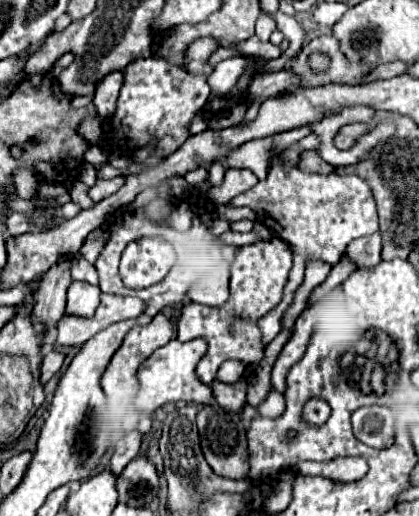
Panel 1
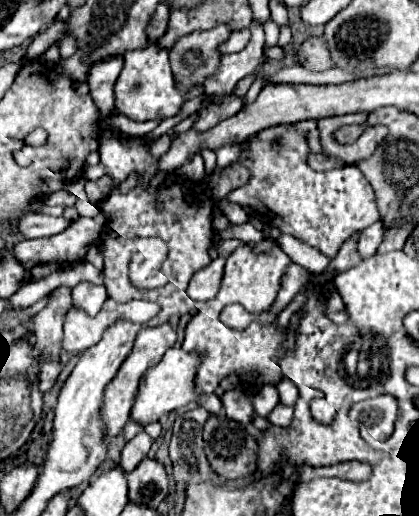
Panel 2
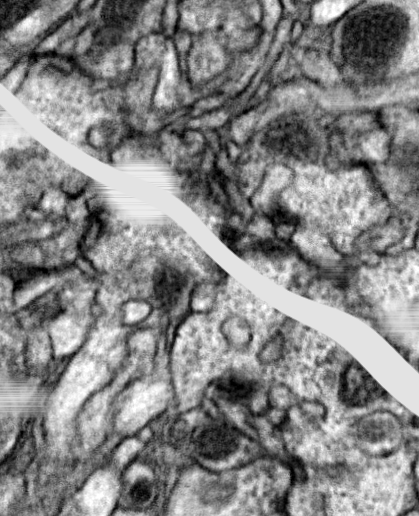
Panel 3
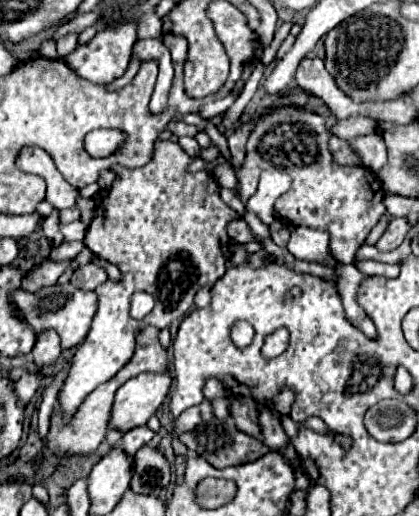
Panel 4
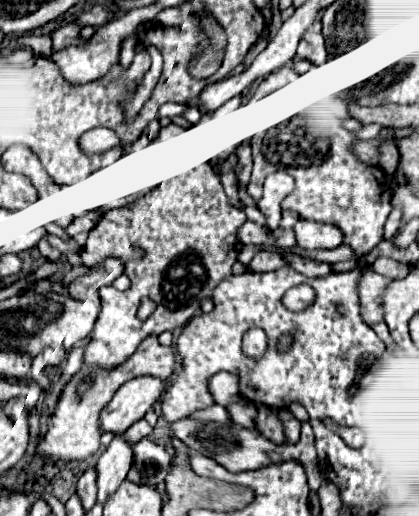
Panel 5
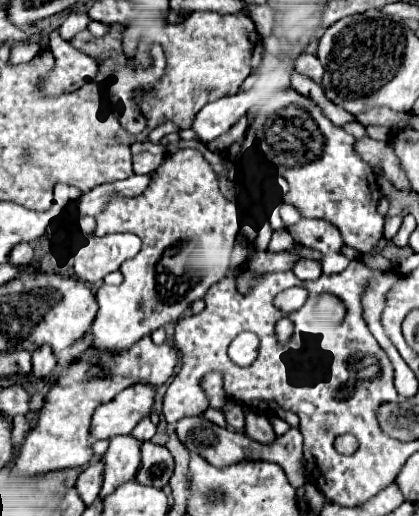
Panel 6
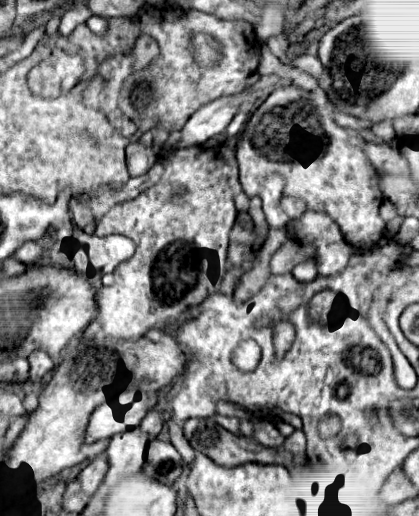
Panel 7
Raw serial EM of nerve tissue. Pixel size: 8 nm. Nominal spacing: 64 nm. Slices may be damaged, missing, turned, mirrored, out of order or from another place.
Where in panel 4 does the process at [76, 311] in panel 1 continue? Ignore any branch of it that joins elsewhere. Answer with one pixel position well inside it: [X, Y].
[88, 279]

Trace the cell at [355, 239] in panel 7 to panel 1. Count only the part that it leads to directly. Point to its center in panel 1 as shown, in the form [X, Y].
[319, 215]

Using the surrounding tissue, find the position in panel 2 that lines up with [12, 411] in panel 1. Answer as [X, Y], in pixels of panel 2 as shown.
[18, 416]

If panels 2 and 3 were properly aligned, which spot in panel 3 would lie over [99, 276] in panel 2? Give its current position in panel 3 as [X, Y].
[87, 280]

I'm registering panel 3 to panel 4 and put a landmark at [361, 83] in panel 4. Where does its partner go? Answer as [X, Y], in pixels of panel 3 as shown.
[366, 75]

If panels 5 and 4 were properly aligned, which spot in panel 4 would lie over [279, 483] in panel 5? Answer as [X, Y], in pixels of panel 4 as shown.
[258, 479]

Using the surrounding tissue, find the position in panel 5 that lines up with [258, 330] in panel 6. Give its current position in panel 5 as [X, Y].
[269, 329]

